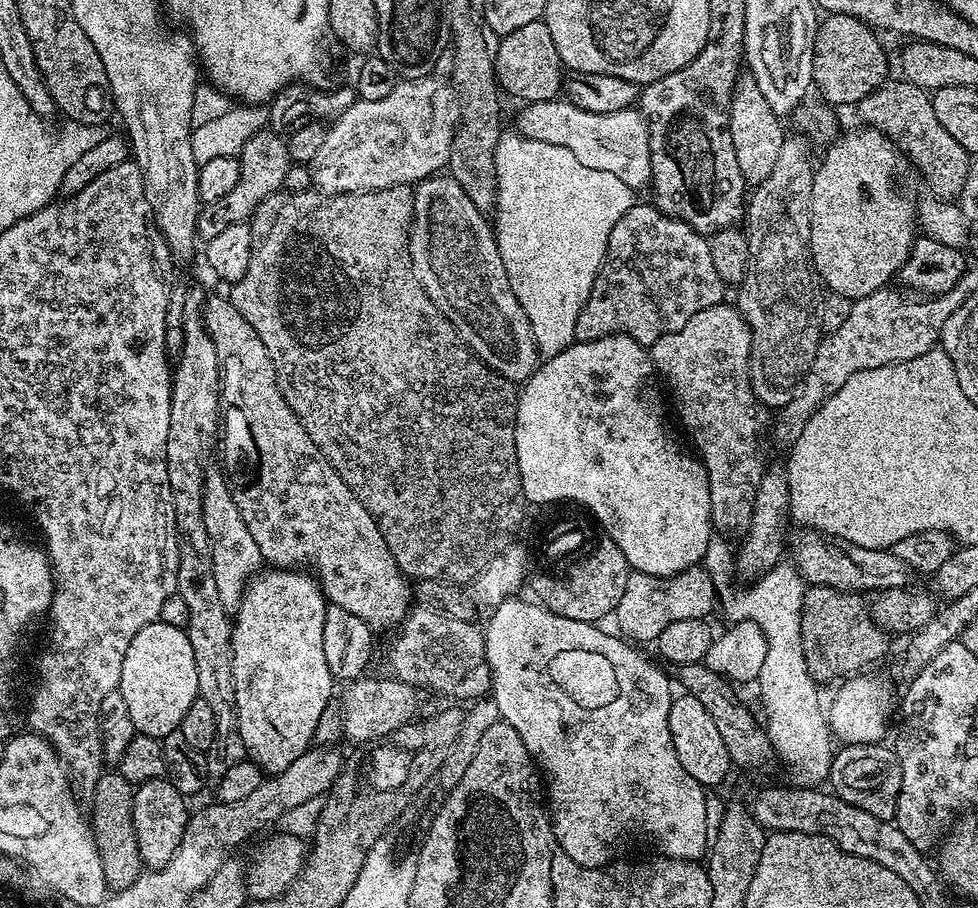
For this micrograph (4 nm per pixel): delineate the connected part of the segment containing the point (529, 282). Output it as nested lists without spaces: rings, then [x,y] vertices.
[[[516,130],[505,131],[500,137],[496,147],[496,173],[498,198],[494,231],[498,254],[502,254],[502,266],[506,266],[514,298],[518,298],[522,310],[526,310],[526,318],[530,318],[537,353],[544,358],[556,356],[576,340],[574,326],[578,326],[578,314],[582,314],[582,306],[586,306],[586,298],[590,298],[590,290],[600,273],[610,230],[614,230],[614,222],[632,208],[634,190],[626,186],[622,178],[606,174],[606,170],[582,166],[570,150],[526,138]]]

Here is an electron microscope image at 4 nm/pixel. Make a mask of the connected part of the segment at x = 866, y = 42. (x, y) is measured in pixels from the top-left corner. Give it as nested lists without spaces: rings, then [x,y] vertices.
[[[833,12],[817,23],[812,47],[812,82],[825,105],[859,105],[866,94],[878,90],[878,86],[889,79],[888,56],[875,35],[879,36],[869,25],[850,14]]]

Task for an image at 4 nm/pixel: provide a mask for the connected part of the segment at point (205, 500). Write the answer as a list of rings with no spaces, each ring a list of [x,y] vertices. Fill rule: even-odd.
[[[205,467],[204,497],[202,498],[202,520],[206,522],[206,534],[210,538],[209,550],[212,552],[214,582],[218,585],[218,598],[229,614],[235,613],[240,606],[240,599],[248,589],[249,581],[261,571],[262,561],[258,542],[250,534],[242,514],[238,510],[236,497],[230,494],[228,481],[219,467]]]

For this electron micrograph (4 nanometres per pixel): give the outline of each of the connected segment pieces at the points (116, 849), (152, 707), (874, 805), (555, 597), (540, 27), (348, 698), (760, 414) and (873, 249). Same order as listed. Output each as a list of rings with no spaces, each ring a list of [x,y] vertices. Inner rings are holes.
[[[101,771],[98,782],[90,793],[92,800],[90,827],[92,841],[102,858],[102,874],[106,878],[108,887],[112,892],[121,892],[126,890],[126,886],[134,886],[142,871],[138,840],[134,830],[134,785],[120,771],[108,771]]]
[[[160,620],[142,626],[126,650],[118,690],[139,735],[163,738],[177,731],[182,718],[186,718],[186,710],[190,710],[200,695],[194,646],[190,646],[187,631],[178,626],[166,626]]]
[[[887,743],[846,744],[832,757],[830,788],[850,806],[874,814],[874,818],[892,820],[896,815],[898,794],[902,790],[902,766],[896,757],[895,747]]]
[[[611,539],[604,541],[604,544],[600,546],[600,551],[596,552],[587,564],[577,569],[577,573],[569,580],[569,583],[547,580],[533,575],[530,580],[533,592],[531,595],[544,607],[562,618],[574,618],[578,622],[596,624],[604,622],[600,620],[606,619],[607,616],[609,619],[615,613],[618,601],[626,590],[626,578],[629,571],[626,554],[622,554],[618,542]]]
[[[543,19],[514,30],[514,34],[503,37],[497,44],[500,45],[494,48],[496,79],[507,95],[509,92],[514,99],[529,104],[554,100],[561,95],[562,65],[558,50],[554,50],[554,38],[550,38],[550,30],[546,30]]]
[[[365,674],[358,680],[351,681],[344,692],[342,707],[344,710],[343,739],[349,740],[352,746],[370,744],[381,740],[399,728],[413,723],[420,712],[421,693],[412,684],[403,684],[401,680],[387,678],[379,680],[373,674]]]
[[[721,302],[706,310],[698,310],[682,330],[664,332],[658,342],[650,346],[653,369],[668,383],[676,412],[692,439],[691,447],[706,470],[710,482],[710,518],[713,529],[721,537],[742,538],[748,533],[750,518],[754,514],[754,494],[758,494],[760,479],[764,477],[764,440],[760,435],[770,428],[770,412],[752,389],[750,358],[752,357],[752,331],[744,321],[739,307]]]
[[[856,126],[856,129],[849,134],[845,140],[840,140],[824,157],[819,157],[812,173],[812,193],[810,194],[810,242],[808,249],[812,255],[812,267],[816,270],[816,275],[822,281],[823,287],[828,292],[836,292],[840,296],[845,296],[847,300],[853,302],[862,299],[864,296],[874,294],[879,288],[889,287],[893,283],[894,277],[899,273],[901,266],[906,262],[906,258],[912,252],[914,237],[918,232],[916,223],[916,213],[914,211],[913,201],[903,200],[898,193],[892,189],[892,179],[896,176],[896,171],[900,168],[902,162],[902,153],[896,144],[890,138],[886,138],[878,130],[867,126]]]

